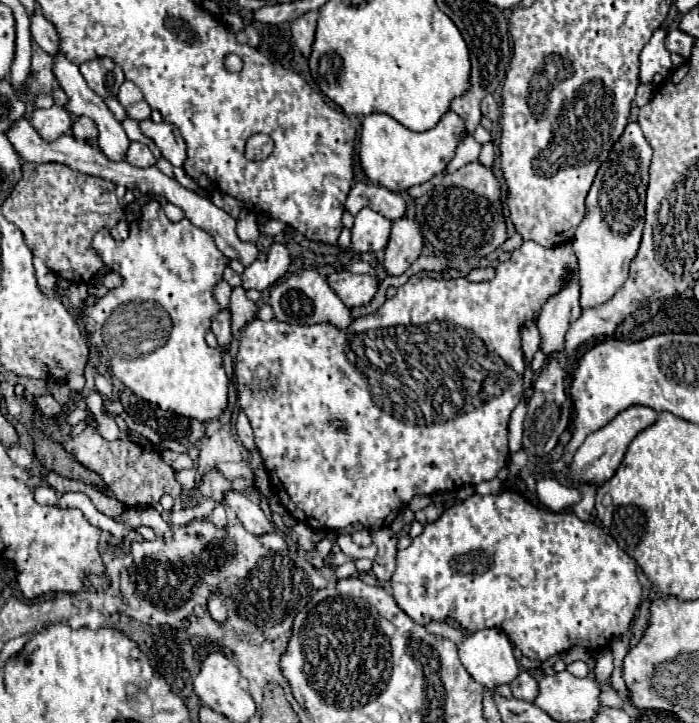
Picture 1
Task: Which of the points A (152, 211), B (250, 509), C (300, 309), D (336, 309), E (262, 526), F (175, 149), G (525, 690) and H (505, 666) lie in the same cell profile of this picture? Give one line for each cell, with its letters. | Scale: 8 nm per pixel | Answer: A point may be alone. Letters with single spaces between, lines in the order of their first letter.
A
B E
C D
F
G
H

